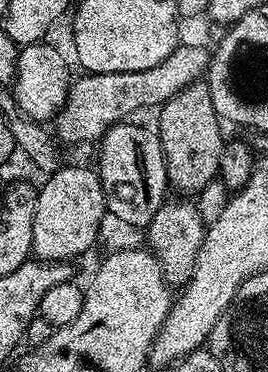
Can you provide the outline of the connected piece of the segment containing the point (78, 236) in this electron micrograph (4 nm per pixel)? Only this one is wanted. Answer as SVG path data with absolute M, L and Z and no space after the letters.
M59 167L56 172L46 177L43 189L38 189L35 197L35 212L31 220L31 251L40 260L52 262L71 262L74 256L83 256L95 244L99 236L99 227L103 224L103 216L108 215L106 198L99 180L98 171L91 168Z

